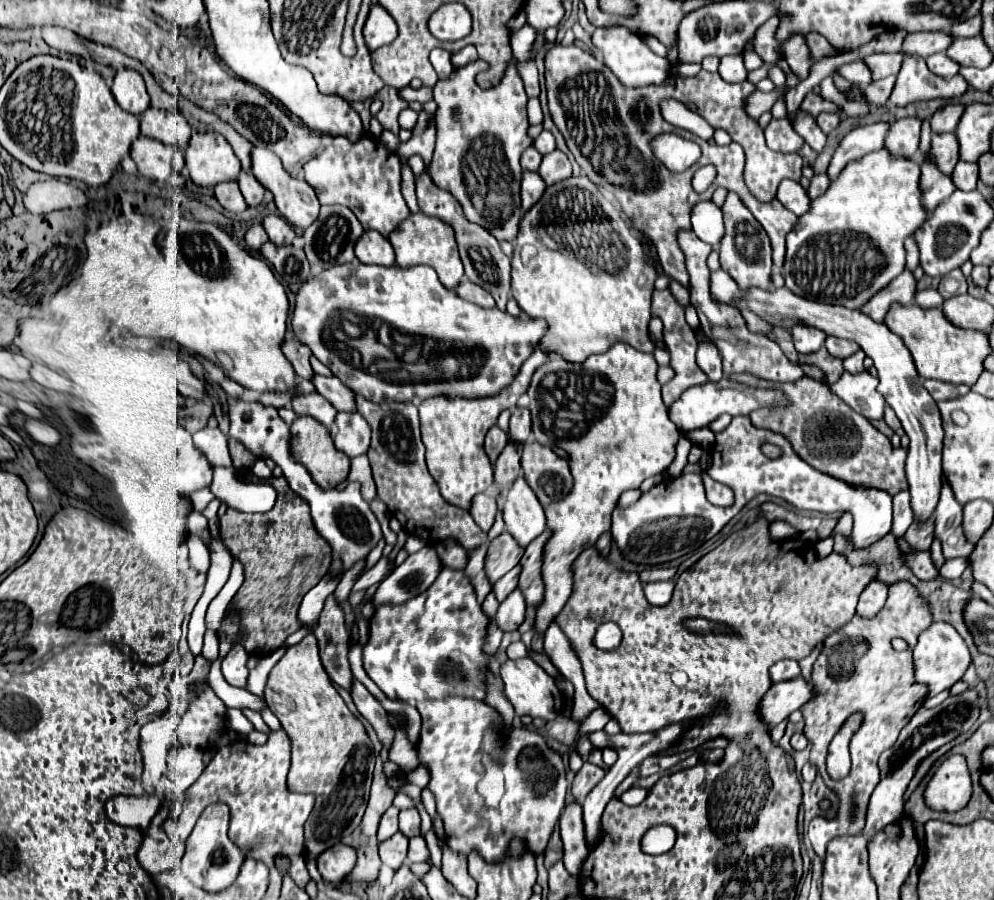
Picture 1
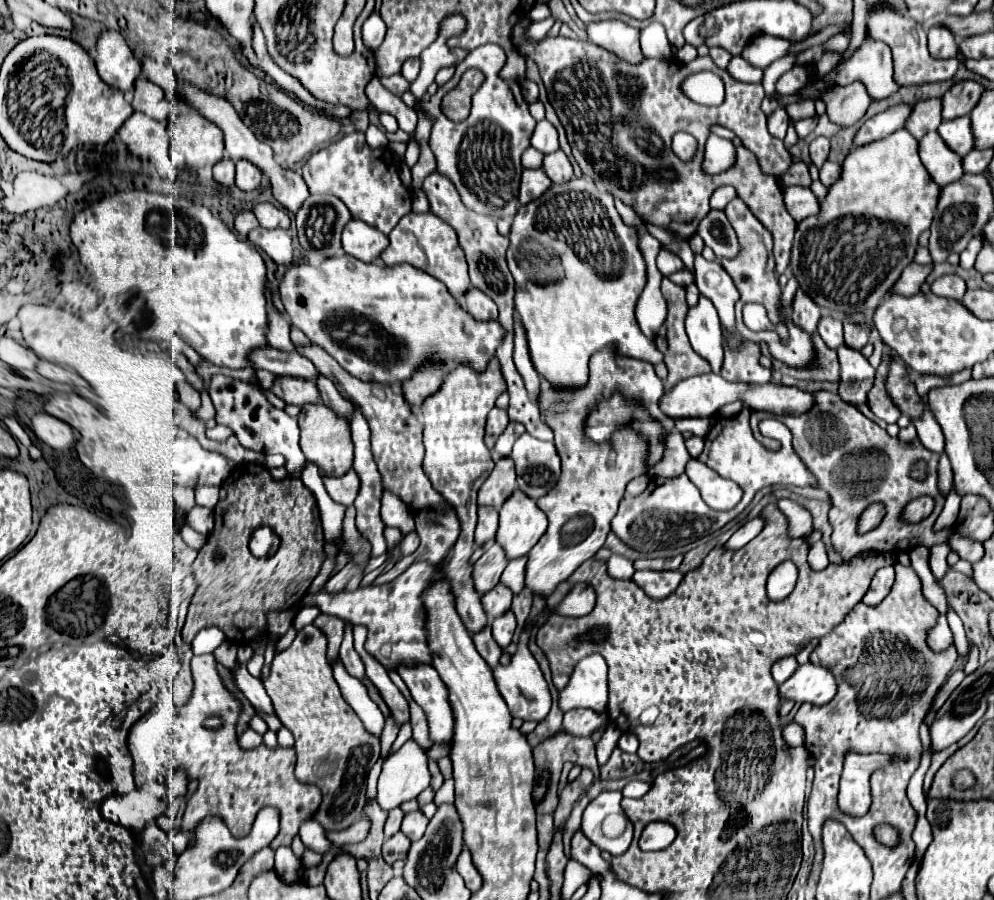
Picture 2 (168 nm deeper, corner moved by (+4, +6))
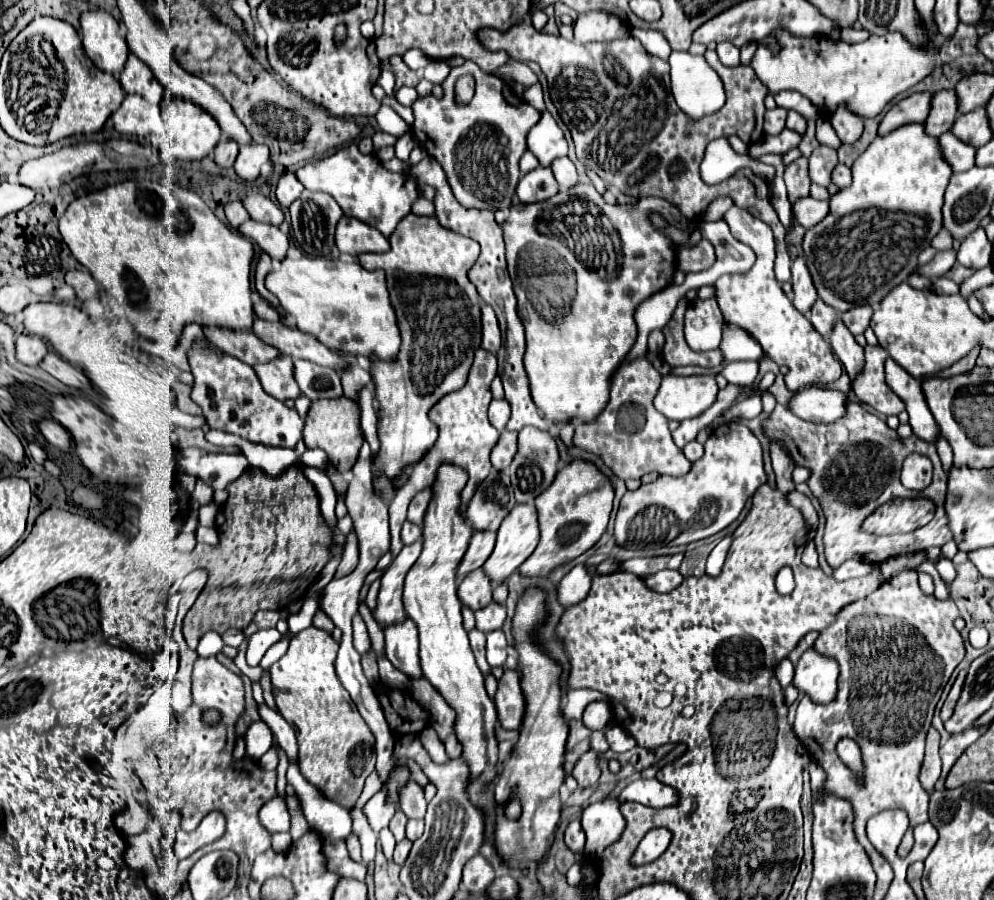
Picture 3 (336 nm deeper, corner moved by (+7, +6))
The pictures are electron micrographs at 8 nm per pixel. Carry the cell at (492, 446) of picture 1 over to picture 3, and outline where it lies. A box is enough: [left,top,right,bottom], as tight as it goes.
[489,400,509,432]

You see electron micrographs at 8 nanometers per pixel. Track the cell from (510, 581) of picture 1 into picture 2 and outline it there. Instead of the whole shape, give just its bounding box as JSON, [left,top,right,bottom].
[480,584,512,618]

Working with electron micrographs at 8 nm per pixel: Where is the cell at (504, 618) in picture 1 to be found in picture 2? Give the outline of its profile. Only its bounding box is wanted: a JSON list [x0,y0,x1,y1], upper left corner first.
[490,612,516,650]

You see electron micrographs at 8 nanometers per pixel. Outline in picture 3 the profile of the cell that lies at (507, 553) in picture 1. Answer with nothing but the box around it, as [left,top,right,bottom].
[459,568,493,610]

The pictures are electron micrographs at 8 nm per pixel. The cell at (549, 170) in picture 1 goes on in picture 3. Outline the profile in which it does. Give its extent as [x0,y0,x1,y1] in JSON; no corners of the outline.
[551,156,577,190]

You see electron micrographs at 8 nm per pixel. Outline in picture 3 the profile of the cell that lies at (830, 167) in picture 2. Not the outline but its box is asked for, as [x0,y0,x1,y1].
[831,164,851,188]

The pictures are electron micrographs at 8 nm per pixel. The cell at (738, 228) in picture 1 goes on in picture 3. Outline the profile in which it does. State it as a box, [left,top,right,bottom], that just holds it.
[715,206,841,392]

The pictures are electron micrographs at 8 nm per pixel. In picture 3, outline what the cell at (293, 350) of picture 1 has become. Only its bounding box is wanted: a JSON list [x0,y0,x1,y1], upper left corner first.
[253,294,279,322]

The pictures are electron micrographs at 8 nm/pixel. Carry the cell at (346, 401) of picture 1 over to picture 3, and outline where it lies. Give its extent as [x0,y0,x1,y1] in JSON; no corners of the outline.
[203,328,281,366]

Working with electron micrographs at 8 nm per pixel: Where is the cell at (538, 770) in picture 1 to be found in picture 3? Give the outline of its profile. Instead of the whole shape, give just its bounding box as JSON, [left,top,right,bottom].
[385,620,421,680]

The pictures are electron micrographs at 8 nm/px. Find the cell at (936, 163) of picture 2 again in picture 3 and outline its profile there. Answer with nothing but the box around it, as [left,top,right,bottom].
[939,132,975,174]

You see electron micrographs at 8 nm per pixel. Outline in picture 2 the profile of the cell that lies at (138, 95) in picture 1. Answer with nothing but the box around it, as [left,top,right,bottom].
[96,30,140,92]

